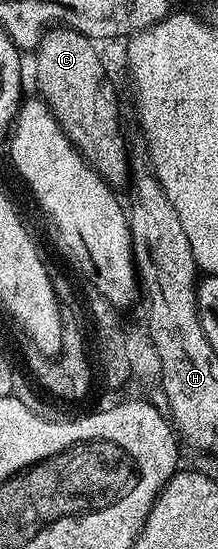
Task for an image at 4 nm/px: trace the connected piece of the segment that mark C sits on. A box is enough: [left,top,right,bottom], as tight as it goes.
[35,24,131,185]

